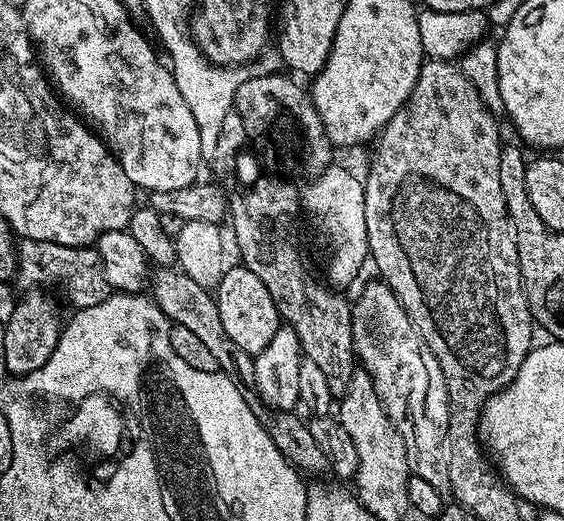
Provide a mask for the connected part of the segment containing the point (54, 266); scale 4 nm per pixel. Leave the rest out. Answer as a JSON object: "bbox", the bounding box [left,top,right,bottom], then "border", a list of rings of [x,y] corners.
{"bbox":[17,239,111,311],"border":[[[24,239],[17,246],[17,274],[29,288],[49,288],[61,282],[65,298],[74,311],[91,308],[109,297],[111,287],[103,276],[101,258],[89,246],[64,246],[47,240]]]}

